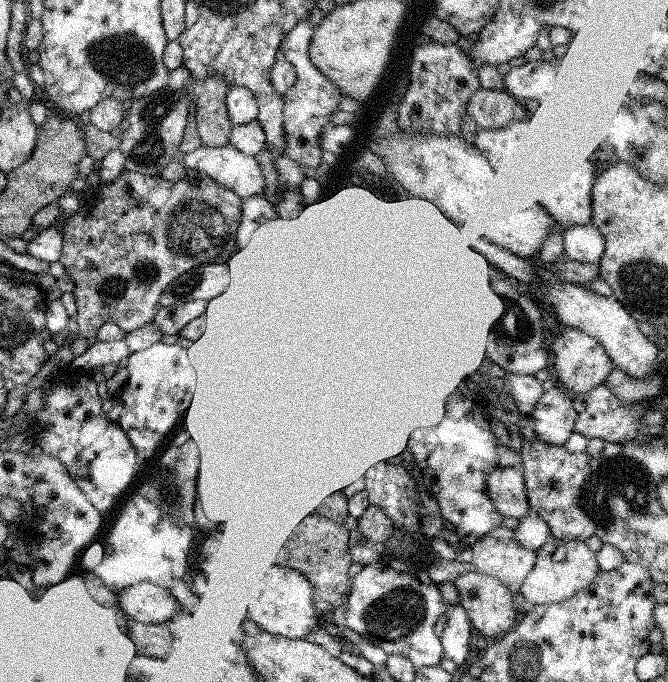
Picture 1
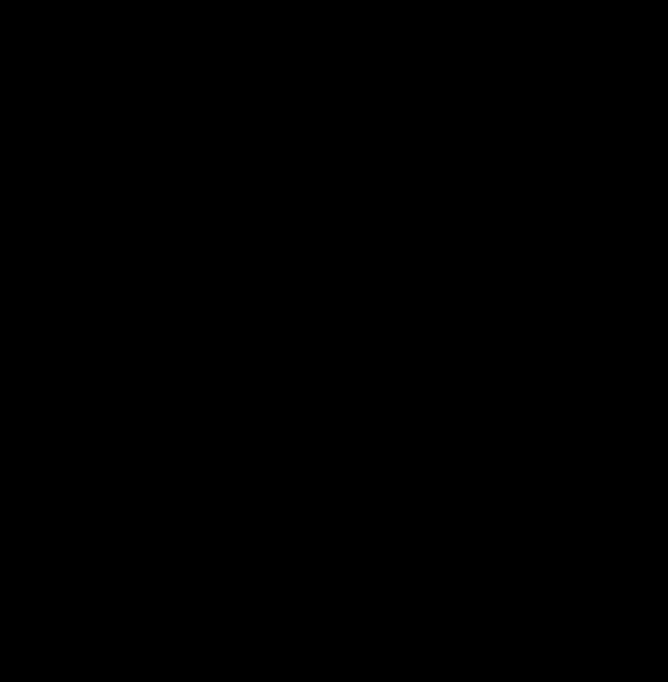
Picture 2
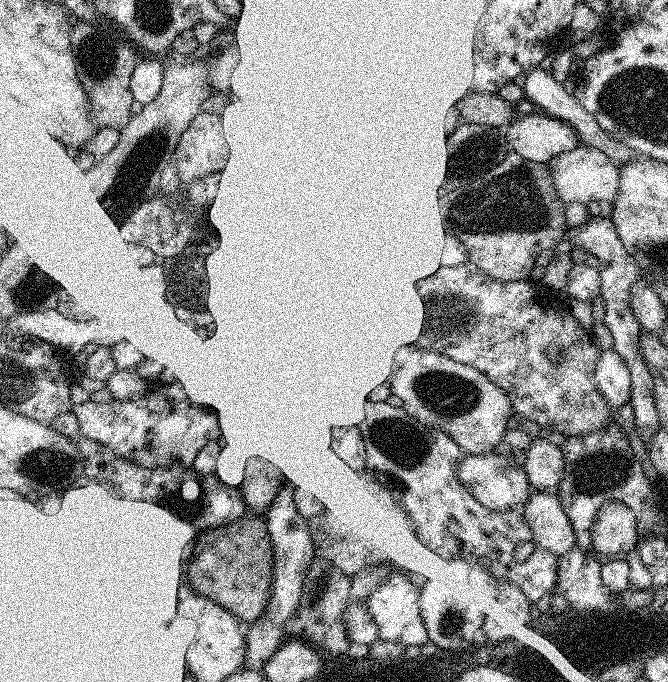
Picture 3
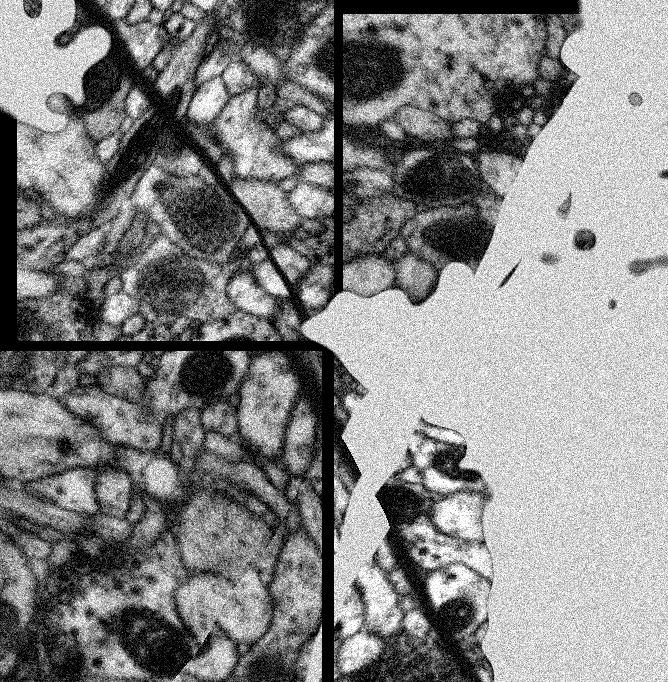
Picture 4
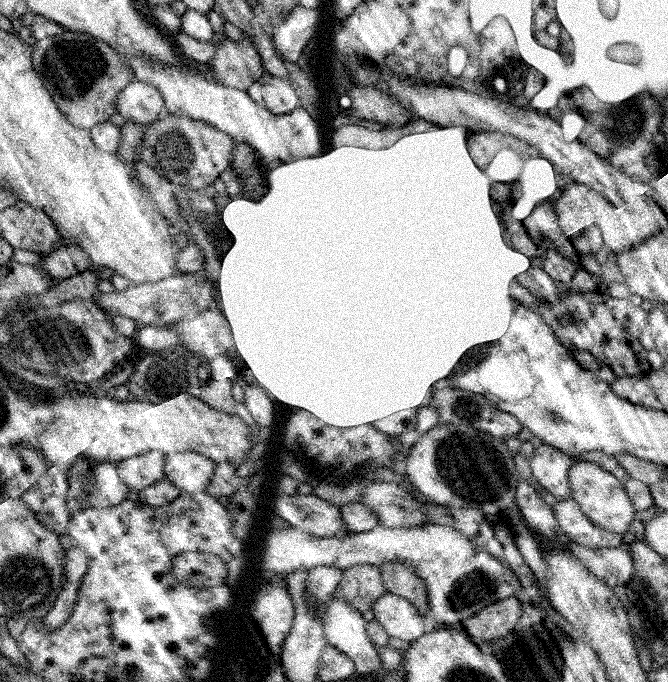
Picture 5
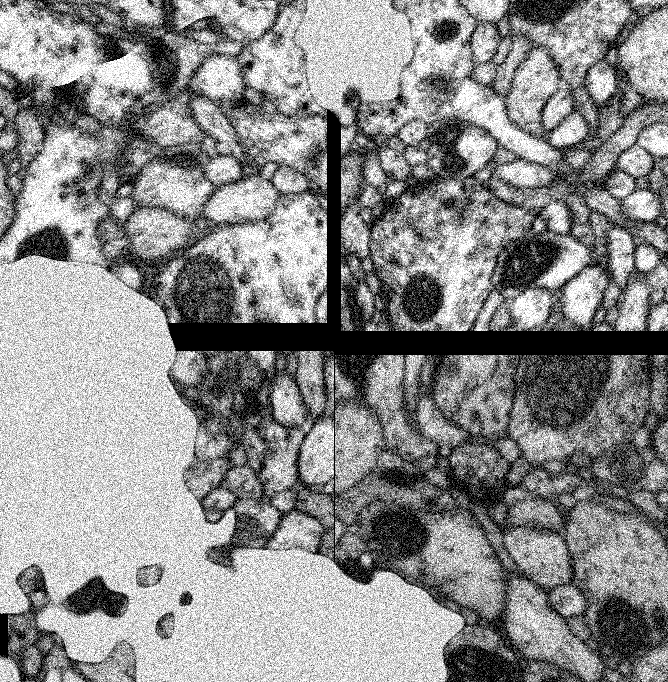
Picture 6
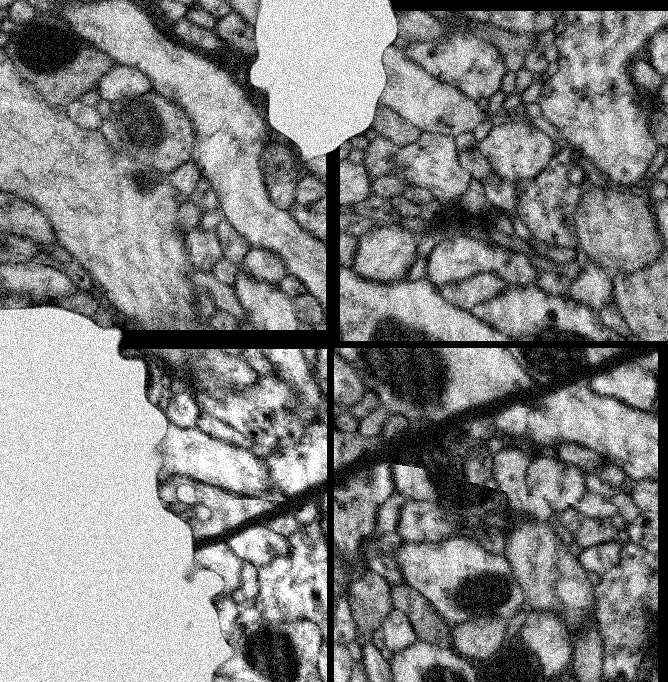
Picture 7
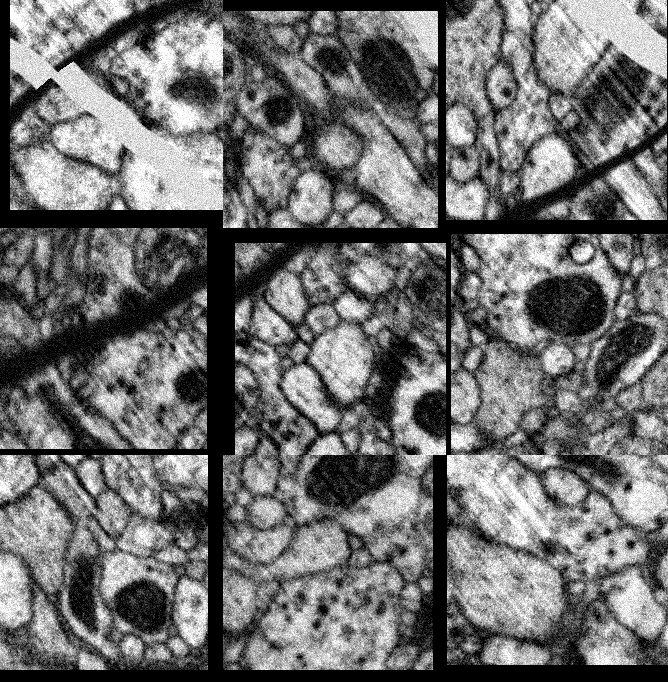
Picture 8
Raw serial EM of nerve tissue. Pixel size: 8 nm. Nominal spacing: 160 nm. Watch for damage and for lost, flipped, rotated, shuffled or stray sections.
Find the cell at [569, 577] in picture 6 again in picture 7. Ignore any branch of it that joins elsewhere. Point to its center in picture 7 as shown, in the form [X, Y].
[518, 152]

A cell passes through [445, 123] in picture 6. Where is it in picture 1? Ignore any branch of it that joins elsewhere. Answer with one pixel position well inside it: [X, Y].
[157, 124]

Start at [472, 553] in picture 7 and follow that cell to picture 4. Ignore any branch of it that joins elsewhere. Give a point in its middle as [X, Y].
[461, 595]

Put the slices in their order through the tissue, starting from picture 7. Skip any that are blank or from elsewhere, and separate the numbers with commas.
7, 5, 4, 3, 8, 1, 6

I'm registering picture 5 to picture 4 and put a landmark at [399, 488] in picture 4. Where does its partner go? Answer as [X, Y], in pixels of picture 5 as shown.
[403, 441]

